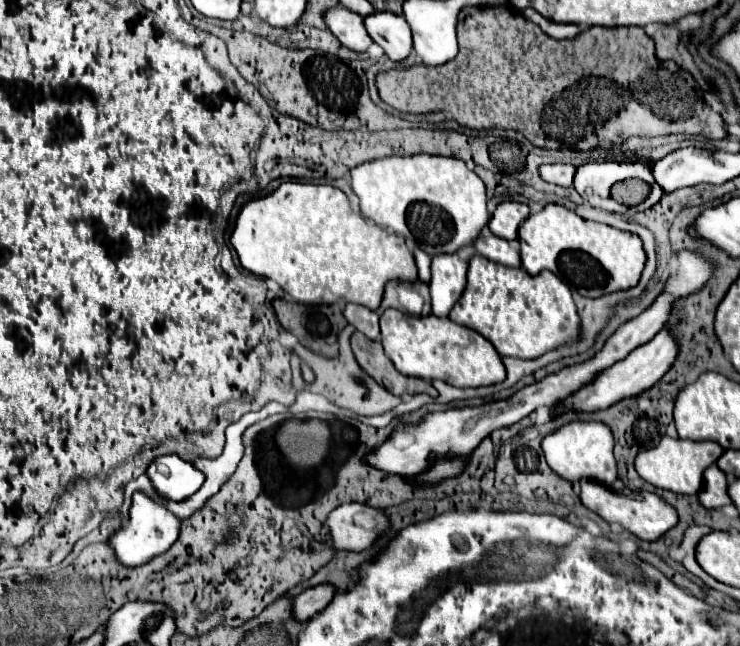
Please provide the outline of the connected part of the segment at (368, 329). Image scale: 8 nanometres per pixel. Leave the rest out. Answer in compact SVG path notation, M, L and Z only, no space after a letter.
M347 303L343 309L347 323L351 323L357 331L361 331L369 339L379 339L379 315L363 305Z

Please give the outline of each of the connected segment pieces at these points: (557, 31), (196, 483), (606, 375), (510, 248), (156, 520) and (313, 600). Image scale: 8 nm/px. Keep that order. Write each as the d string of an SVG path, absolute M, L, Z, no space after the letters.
M537 23L547 35L555 37L555 39L571 39L575 37L581 29L575 25L561 25L561 23Z
M177 455L157 457L149 469L147 477L153 483L153 489L163 499L183 501L203 485L203 473L197 471L189 461L179 459Z
M663 329L647 345L641 345L639 349L631 351L623 361L617 361L611 369L605 369L603 373L599 373L589 385L579 389L575 395L567 397L563 401L563 405L565 407L571 405L573 409L581 409L581 411L595 411L595 409L607 409L609 405L613 405L619 399L635 397L635 395L647 391L651 385L655 385L655 381L659 381L659 377L663 377L663 373L667 373L667 369L671 367L675 357L677 357L677 343L671 337L671 333L667 329Z
M487 227L481 231L481 235L475 239L473 243L475 251L495 263L503 263L507 267L519 267L520 259L520 243L518 239L507 241L501 239L497 235L493 235Z
M135 493L133 505L129 509L127 525L123 525L115 533L111 533L107 543L109 543L109 549L113 551L115 559L121 565L139 567L139 565L145 565L145 561L151 561L153 557L165 553L175 543L175 539L179 535L179 525L181 525L181 521L173 513L169 513L163 505L155 503L153 499L145 497L143 493Z
M323 583L323 585L315 585L315 587L309 587L305 589L295 605L293 605L293 613L295 613L295 619L311 619L313 615L321 613L321 609L325 605L329 605L331 597L335 597L337 593L337 587L331 585L331 583Z

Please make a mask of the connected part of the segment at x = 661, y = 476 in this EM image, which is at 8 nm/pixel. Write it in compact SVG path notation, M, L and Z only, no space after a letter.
M663 437L659 441L659 445L651 447L651 449L643 449L639 451L639 455L635 457L635 469L637 473L651 485L673 491L673 493L681 493L681 495L693 495L699 493L701 483L703 483L703 471L713 465L723 453L723 447L719 447L715 441L683 441L683 439L671 439L671 437Z

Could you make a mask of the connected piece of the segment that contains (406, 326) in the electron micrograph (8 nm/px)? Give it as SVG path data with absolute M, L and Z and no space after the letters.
M385 309L381 315L381 343L397 371L409 377L425 375L423 379L439 379L459 389L497 385L505 379L505 367L495 347L477 331L453 323L449 317L411 317L397 309Z

